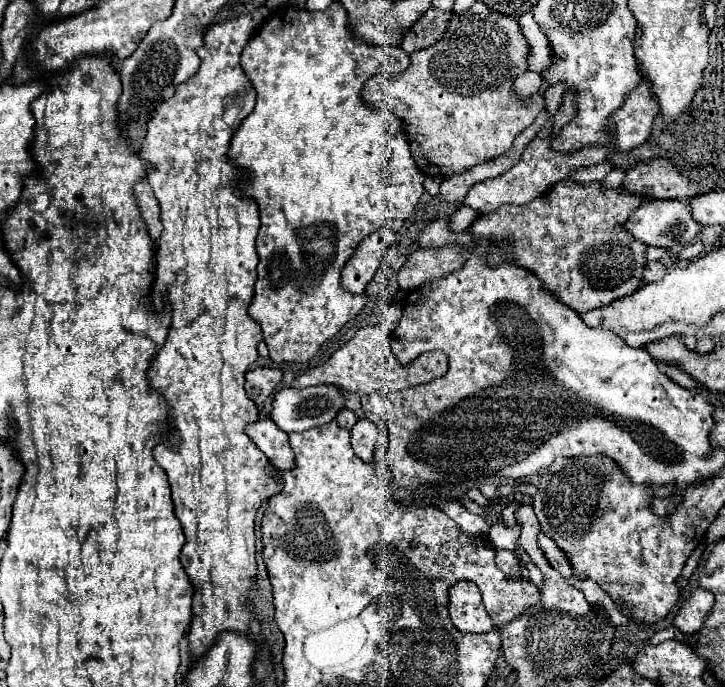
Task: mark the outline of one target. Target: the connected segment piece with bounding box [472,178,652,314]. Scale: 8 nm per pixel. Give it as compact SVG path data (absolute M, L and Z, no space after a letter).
M566 178L552 188L550 198L538 198L524 206L502 204L502 208L490 214L480 214L472 222L472 234L476 238L490 240L492 246L496 246L502 238L512 240L512 252L508 252L508 256L516 264L522 264L524 268L538 274L548 290L552 290L564 304L572 306L576 312L582 314L592 308L610 304L616 298L624 298L640 288L648 246L638 238L634 238L624 224L634 212L634 208L650 200L652 200L650 196L638 196L622 186L604 188L602 182L582 184Z

